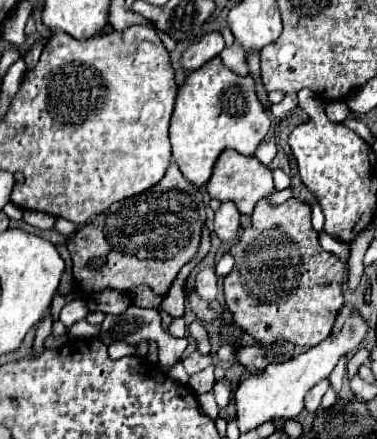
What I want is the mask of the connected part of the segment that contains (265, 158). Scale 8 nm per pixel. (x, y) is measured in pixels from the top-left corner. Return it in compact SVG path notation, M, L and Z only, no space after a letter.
M265 141L261 143L261 147L255 151L255 157L263 163L263 165L269 165L277 155L277 147L275 147L275 141Z

